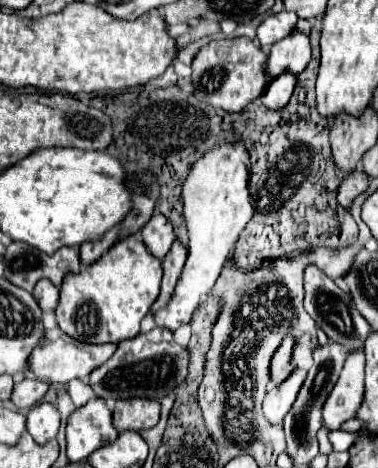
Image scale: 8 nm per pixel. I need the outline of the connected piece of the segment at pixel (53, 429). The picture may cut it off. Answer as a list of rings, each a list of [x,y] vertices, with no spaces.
[[[42,402],[30,408],[26,416],[26,430],[38,444],[46,444],[48,440],[56,438],[60,428],[60,414],[56,406]]]

